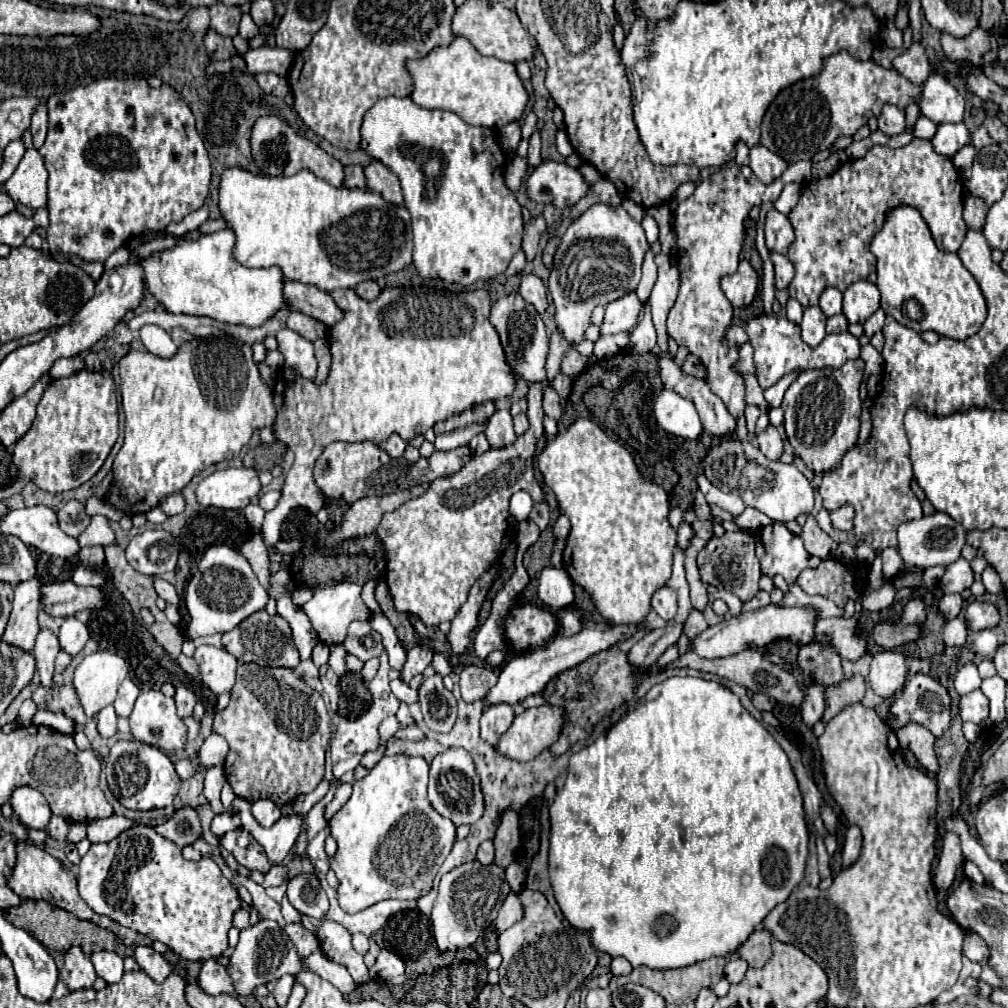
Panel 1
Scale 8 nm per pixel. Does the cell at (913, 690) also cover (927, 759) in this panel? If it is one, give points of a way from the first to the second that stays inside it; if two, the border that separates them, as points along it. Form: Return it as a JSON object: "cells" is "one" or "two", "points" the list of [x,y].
{"cells":"two","points":[[896,729],[900,729],[900,727],[904,727],[904,725],[914,722],[923,725],[926,729],[929,729],[937,738]]}

